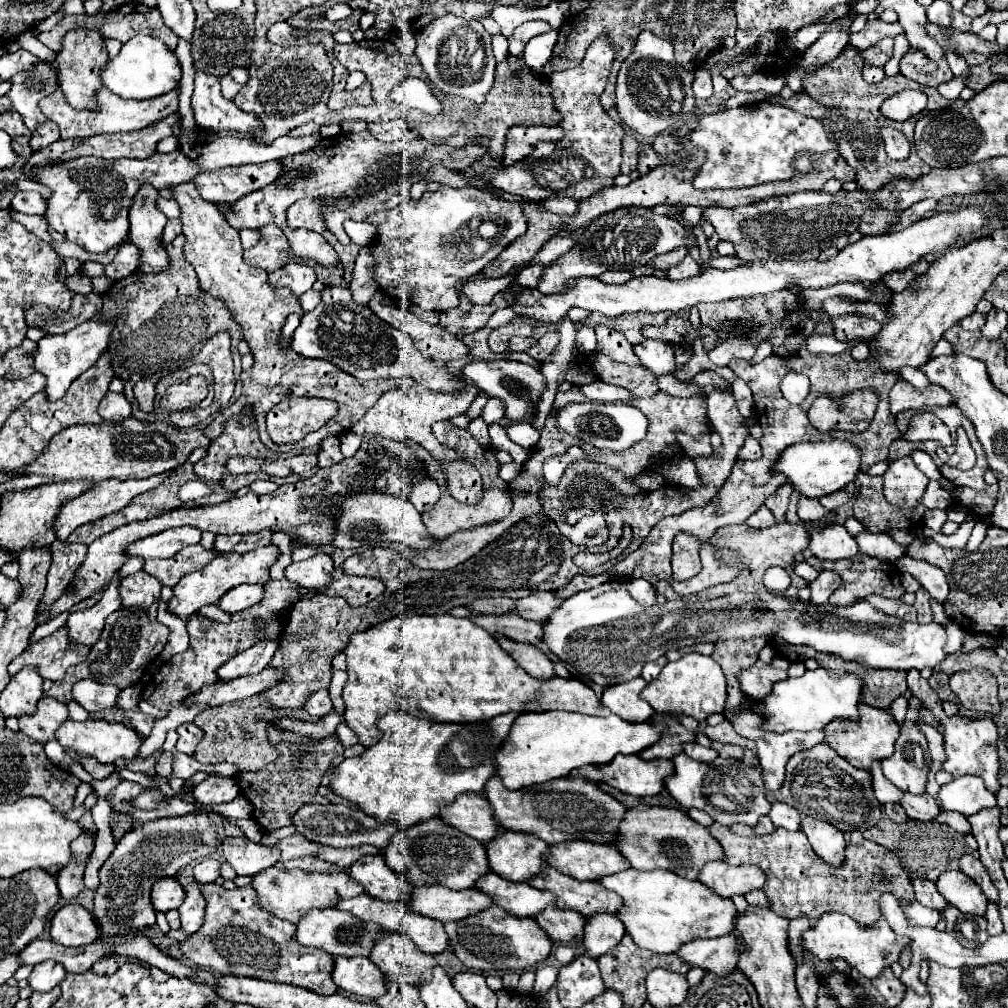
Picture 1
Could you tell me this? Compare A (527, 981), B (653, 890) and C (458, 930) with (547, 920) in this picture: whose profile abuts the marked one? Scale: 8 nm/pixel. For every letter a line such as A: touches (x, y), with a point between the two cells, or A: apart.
A: apart
B: apart
C: touches (542, 929)

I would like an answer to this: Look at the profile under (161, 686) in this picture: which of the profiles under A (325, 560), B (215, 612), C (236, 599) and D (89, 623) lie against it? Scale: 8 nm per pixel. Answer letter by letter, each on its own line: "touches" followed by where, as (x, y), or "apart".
A: touches (292, 581)
B: touches (221, 621)
C: touches (251, 605)
D: apart

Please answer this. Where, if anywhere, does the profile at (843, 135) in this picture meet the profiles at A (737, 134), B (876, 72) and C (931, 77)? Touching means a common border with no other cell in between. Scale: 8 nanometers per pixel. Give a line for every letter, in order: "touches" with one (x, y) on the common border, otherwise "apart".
A: touches (832, 137)
B: touches (865, 79)
C: touches (906, 78)

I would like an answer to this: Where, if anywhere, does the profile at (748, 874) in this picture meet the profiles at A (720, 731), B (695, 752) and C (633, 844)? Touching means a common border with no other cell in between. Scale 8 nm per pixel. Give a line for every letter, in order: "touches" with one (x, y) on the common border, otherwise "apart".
A: apart
B: apart
C: touches (705, 863)

